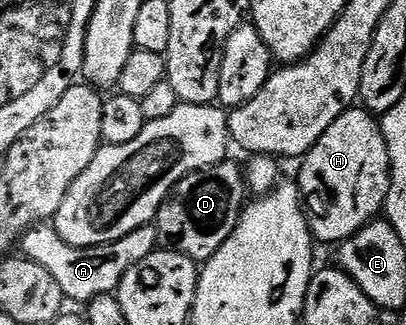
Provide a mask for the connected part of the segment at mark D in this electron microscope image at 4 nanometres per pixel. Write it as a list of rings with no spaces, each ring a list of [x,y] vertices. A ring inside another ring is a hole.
[[[223,160],[208,168],[200,168],[181,178],[170,189],[170,197],[162,201],[156,219],[158,241],[165,249],[175,250],[196,263],[205,264],[222,247],[224,240],[228,240],[228,236],[232,236],[248,202],[248,187],[243,167],[241,165],[238,167],[236,163],[230,161]]]

